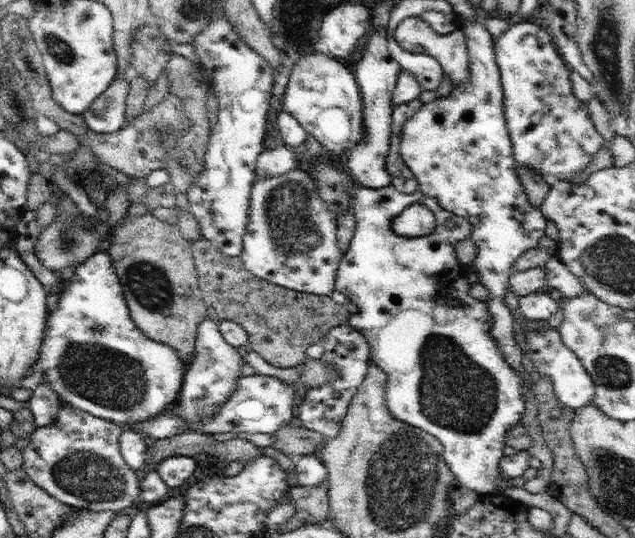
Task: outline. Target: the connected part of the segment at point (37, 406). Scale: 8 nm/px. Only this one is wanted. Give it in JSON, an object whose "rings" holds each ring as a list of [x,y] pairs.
{"rings":[[[39,383],[37,386],[32,391],[29,407],[34,415],[37,427],[47,427],[55,423],[63,402],[57,396],[57,393],[51,390],[49,383]]]}

